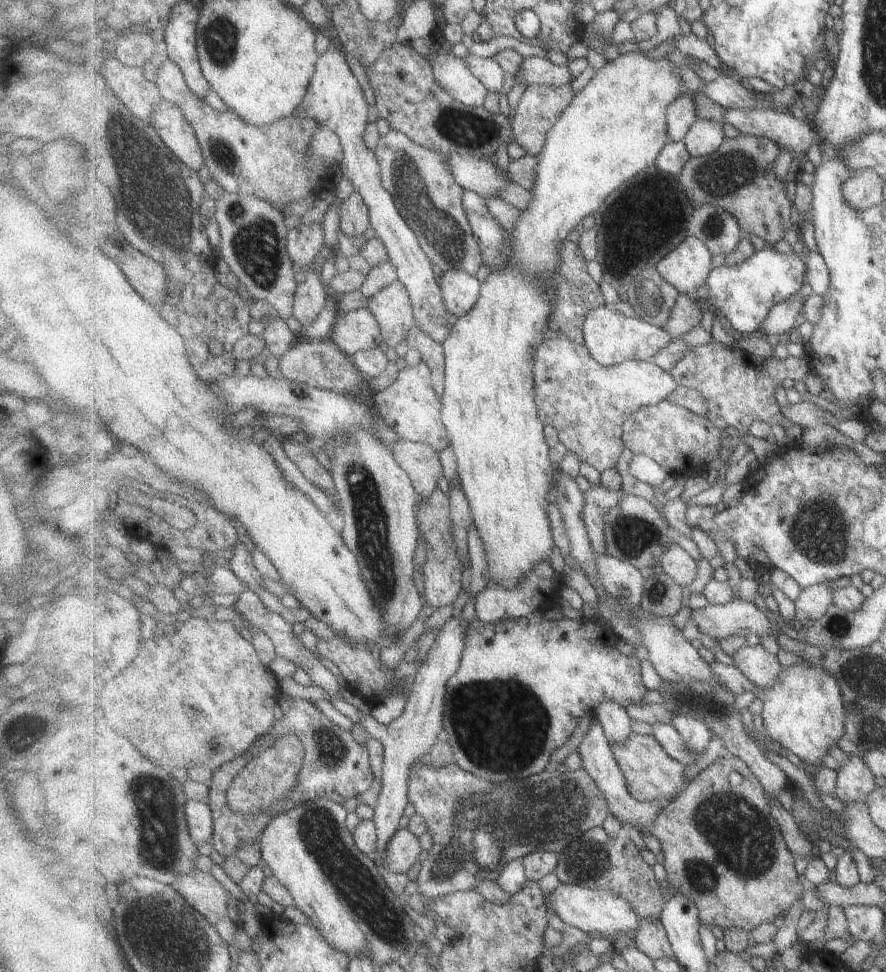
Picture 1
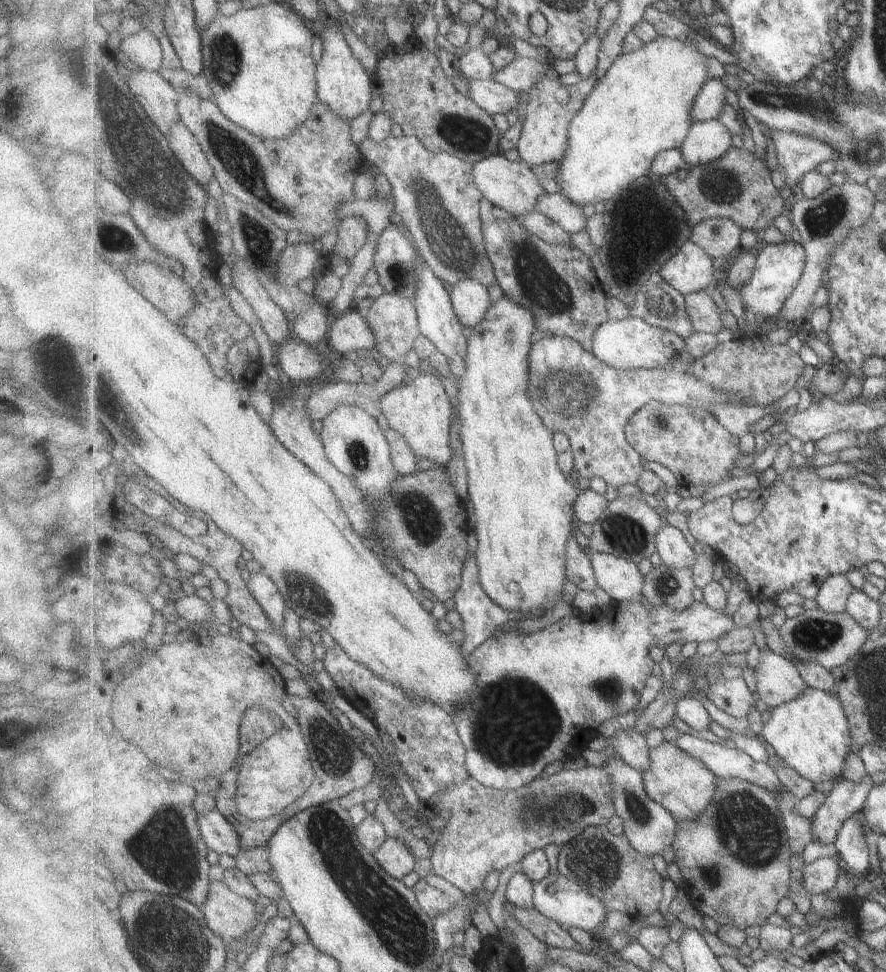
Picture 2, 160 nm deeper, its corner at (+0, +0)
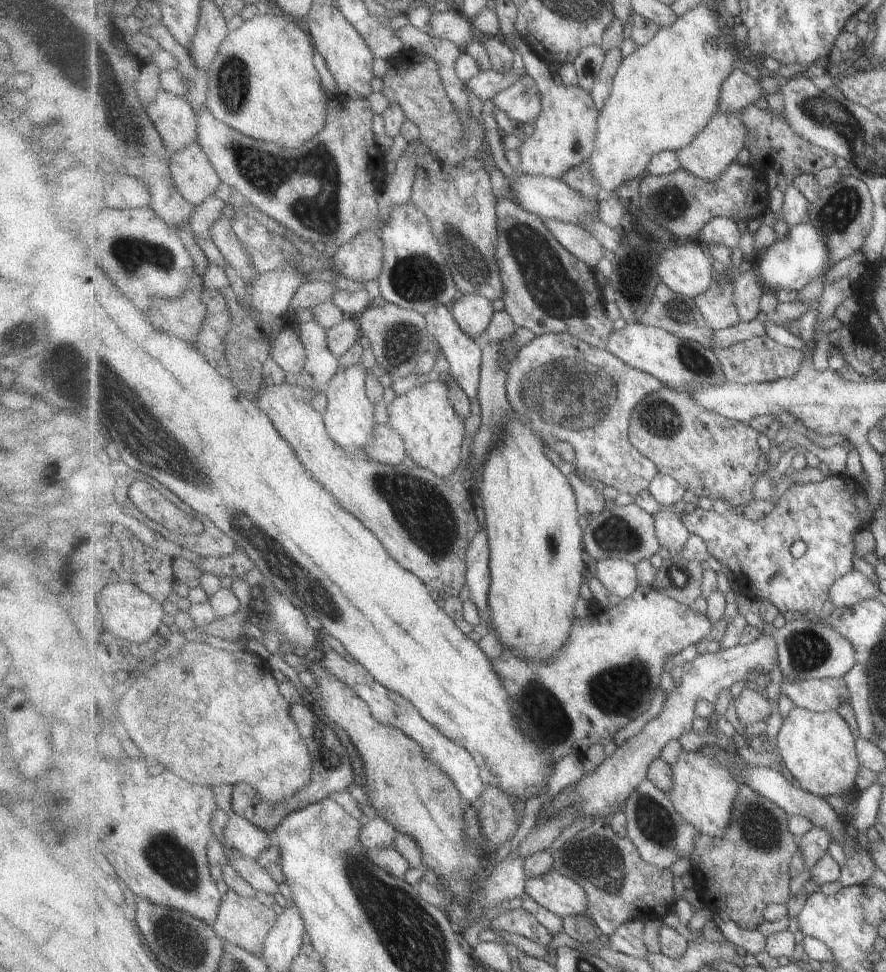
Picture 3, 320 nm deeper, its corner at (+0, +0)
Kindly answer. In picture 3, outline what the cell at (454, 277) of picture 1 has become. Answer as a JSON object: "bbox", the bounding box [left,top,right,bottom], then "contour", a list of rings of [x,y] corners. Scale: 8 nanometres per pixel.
{"bbox":[451,293,495,341],"contour":[[[477,293],[459,294],[451,305],[452,313],[459,326],[477,341],[484,340],[484,332],[489,328],[495,310],[493,302]]]}

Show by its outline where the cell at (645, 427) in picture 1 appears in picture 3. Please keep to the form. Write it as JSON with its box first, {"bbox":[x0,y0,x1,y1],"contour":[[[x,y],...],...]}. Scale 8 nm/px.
{"bbox":[628,387,765,509],"contour":[[[663,387],[643,398],[641,406],[637,406],[637,410],[633,412],[628,430],[633,446],[656,463],[661,473],[672,476],[683,488],[691,490],[697,497],[706,496],[712,501],[727,501],[731,509],[757,500],[753,495],[753,488],[757,480],[761,479],[759,466],[765,459],[760,447],[760,433],[749,423],[736,421],[717,411],[709,410],[701,403],[695,402],[693,397],[669,387]]]}

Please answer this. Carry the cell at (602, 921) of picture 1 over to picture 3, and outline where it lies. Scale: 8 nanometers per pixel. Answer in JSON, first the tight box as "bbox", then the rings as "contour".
{"bbox":[526,869,588,918],"contour":[[[555,869],[528,879],[526,893],[544,909],[563,918],[569,915],[585,915],[588,912],[585,889],[573,878]]]}

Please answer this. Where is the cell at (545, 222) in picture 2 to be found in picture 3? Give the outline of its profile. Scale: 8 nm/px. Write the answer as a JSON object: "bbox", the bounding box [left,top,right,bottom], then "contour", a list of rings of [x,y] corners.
{"bbox":[543,218,606,267],"contour":[[[545,218],[543,220],[567,250],[590,267],[597,266],[605,258],[606,248],[589,229],[557,219]]]}

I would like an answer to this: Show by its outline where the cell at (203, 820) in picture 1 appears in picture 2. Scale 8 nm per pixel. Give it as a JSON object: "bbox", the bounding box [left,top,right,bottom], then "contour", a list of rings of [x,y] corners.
{"bbox":[198,808,245,858],"contour":[[[215,808],[199,815],[198,820],[208,848],[219,855],[227,854],[235,858],[245,849],[239,831],[219,812],[219,809]]]}

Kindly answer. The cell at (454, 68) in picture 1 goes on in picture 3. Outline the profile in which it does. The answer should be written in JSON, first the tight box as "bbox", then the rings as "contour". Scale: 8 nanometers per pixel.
{"bbox":[492,73,544,126],"contour":[[[525,73],[514,85],[500,92],[492,102],[515,120],[518,126],[524,122],[533,125],[544,106],[540,88],[529,73]]]}

